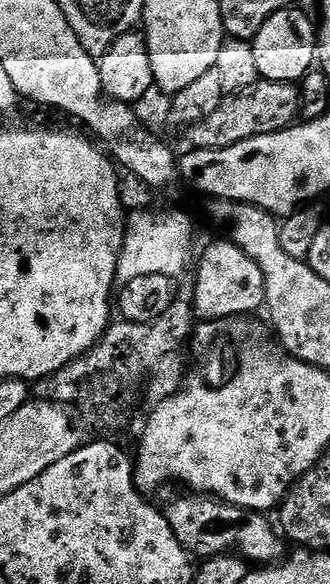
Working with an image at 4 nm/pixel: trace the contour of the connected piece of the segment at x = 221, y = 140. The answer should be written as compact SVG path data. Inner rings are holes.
M257 79L250 83L250 87L242 87L242 91L234 91L223 97L218 107L214 107L214 112L206 115L206 119L197 125L187 126L183 130L185 146L188 149L225 149L251 137L278 133L295 122L299 114L299 100L299 92L293 84Z

